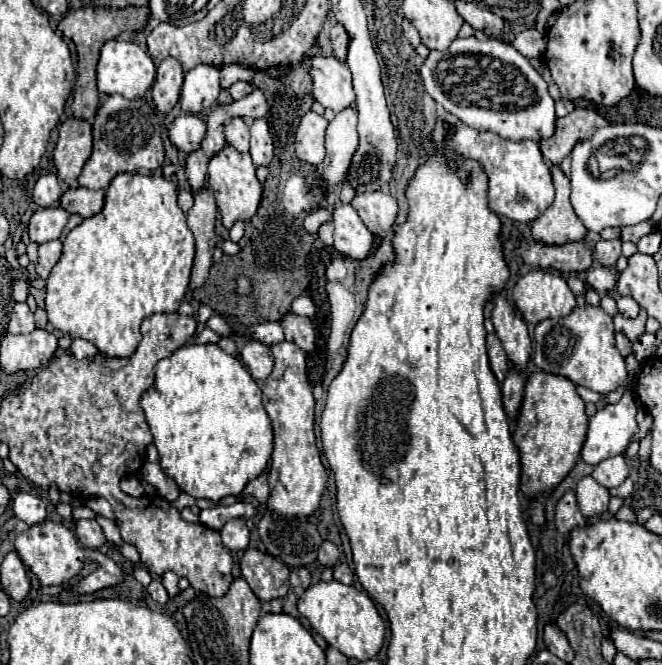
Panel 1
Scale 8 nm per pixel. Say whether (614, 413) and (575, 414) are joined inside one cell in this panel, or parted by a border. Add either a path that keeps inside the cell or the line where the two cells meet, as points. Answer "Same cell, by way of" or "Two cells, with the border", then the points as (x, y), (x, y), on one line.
Two cells, with the border (580, 459), (580, 451), (583, 449), (584, 439), (586, 439), (587, 437), (588, 419)

